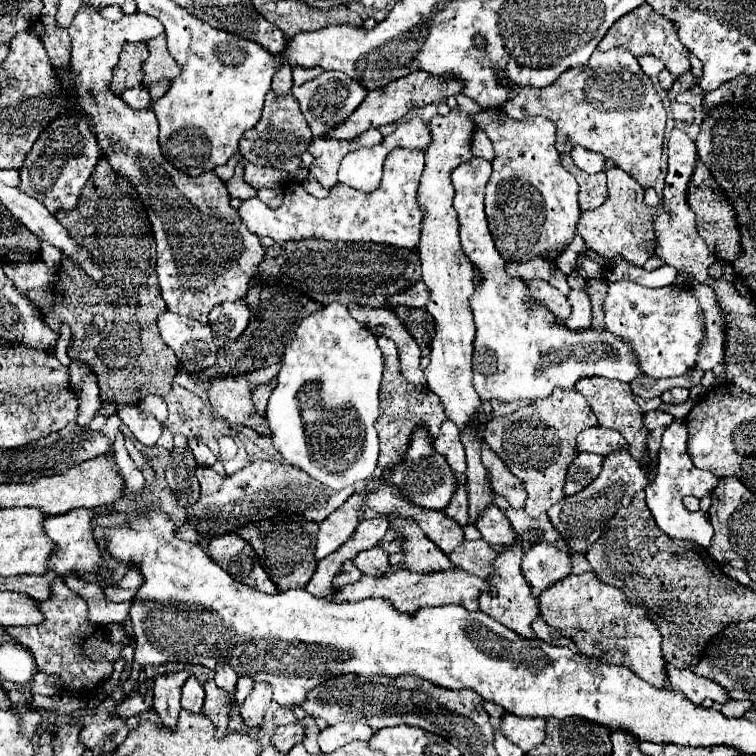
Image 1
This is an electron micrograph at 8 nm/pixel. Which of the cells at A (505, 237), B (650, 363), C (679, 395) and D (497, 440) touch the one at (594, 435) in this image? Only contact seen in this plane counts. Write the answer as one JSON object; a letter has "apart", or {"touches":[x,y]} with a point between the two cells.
{"A":"apart","B":"apart","C":"apart","D":{"touches":[581,432]}}

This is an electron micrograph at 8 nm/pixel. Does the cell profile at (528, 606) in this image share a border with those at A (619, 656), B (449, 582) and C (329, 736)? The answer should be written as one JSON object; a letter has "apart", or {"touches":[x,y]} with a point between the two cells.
{"A":{"touches":[537,604]},"B":{"touches":[484,593]},"C":"apart"}

